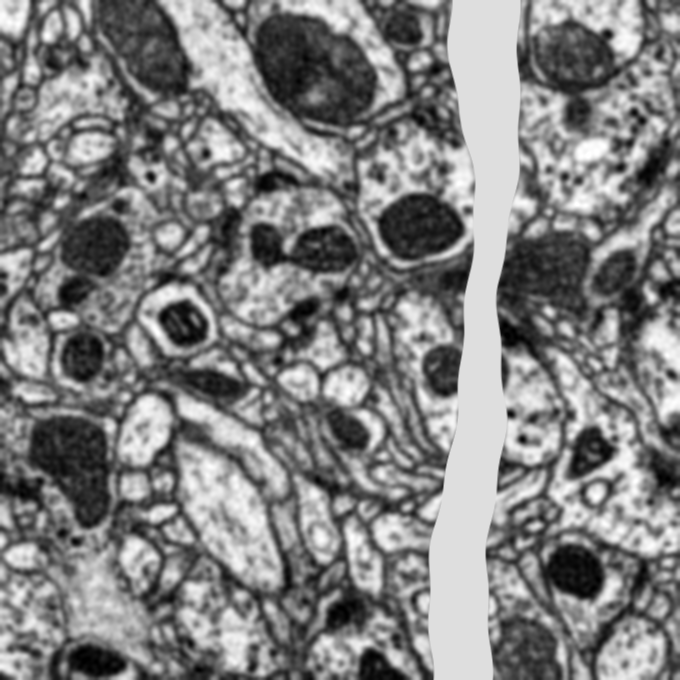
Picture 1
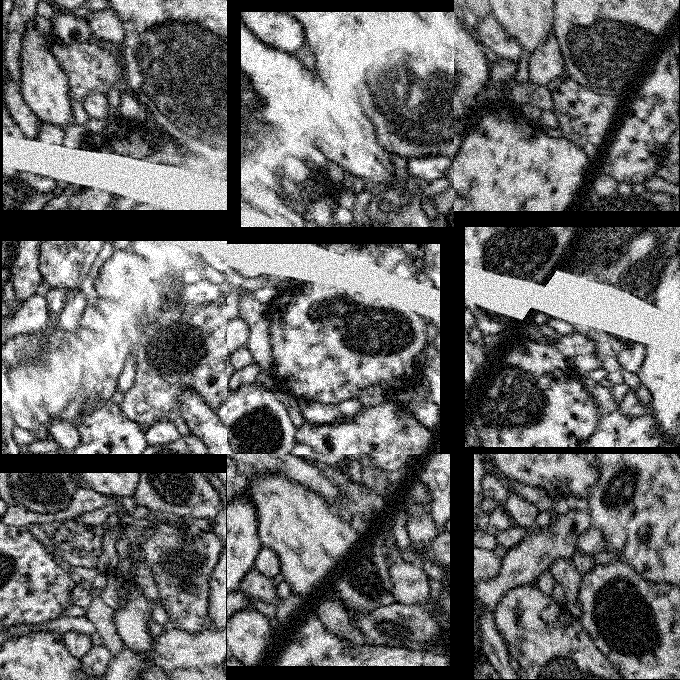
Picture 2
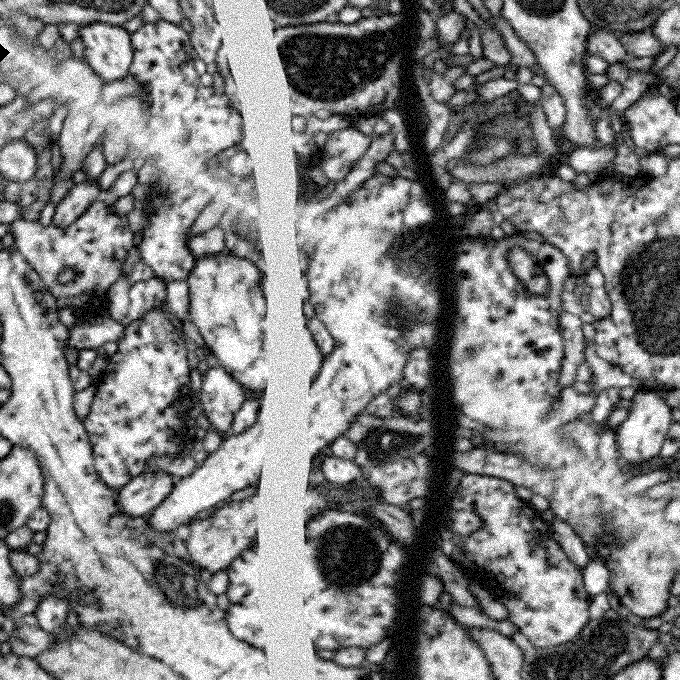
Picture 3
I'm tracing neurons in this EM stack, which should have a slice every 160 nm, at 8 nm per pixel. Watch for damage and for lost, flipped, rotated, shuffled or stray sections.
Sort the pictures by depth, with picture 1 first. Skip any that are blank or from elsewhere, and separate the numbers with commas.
1, 2, 3

